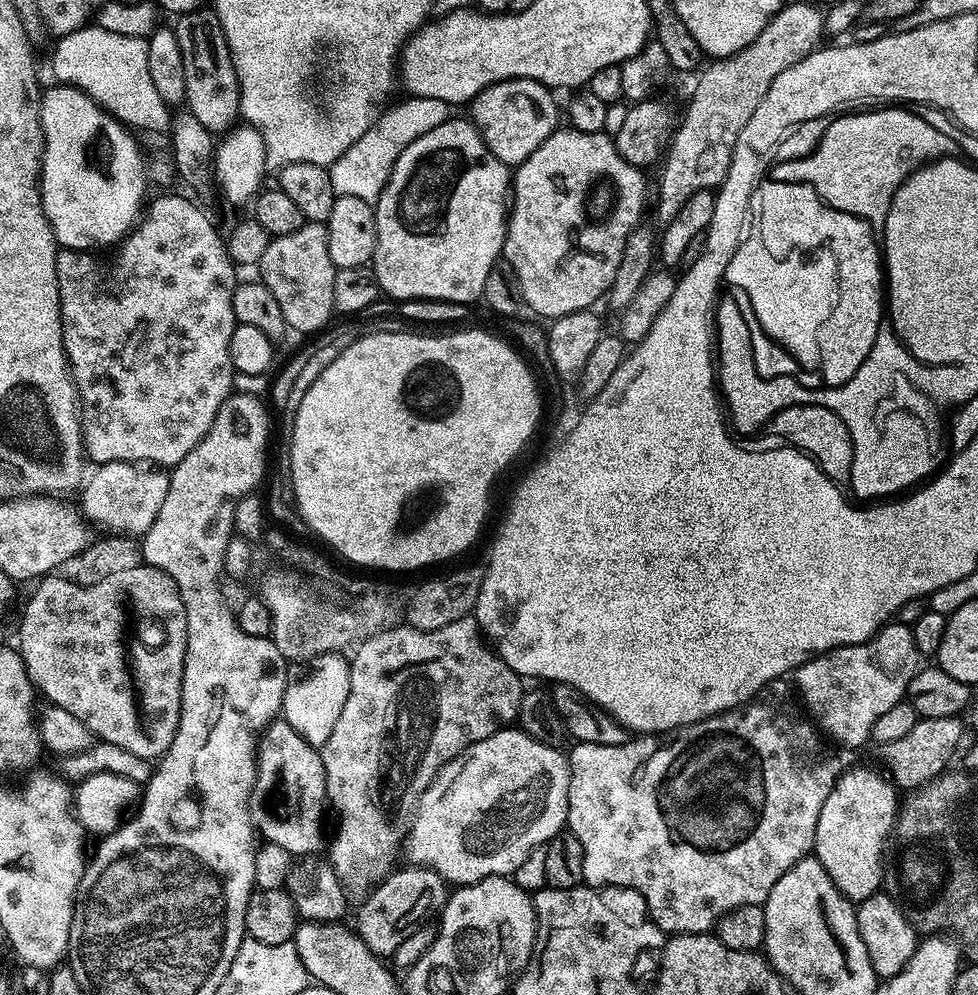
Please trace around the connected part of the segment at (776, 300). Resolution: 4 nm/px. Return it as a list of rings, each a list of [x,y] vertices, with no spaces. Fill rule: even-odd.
[[[765,178],[761,184],[759,181],[753,187],[752,233],[750,238],[746,238],[746,242],[742,242],[738,254],[734,254],[734,258],[730,258],[730,266],[726,266],[724,278],[727,287],[738,288],[745,292],[743,299],[746,302],[741,303],[740,309],[742,310],[742,318],[746,318],[746,322],[750,322],[752,357],[760,376],[784,376],[786,366],[790,370],[796,370],[796,364],[792,364],[792,362],[794,360],[804,362],[804,340],[812,342],[812,334],[814,334],[814,344],[808,344],[814,350],[814,354],[812,354],[812,358],[808,356],[808,360],[810,360],[810,364],[818,364],[818,368],[814,370],[814,374],[818,376],[818,388],[841,388],[846,381],[854,378],[858,366],[862,366],[862,362],[866,362],[866,358],[876,341],[876,335],[882,331],[882,321],[886,316],[886,273],[882,267],[882,249],[878,243],[878,237],[867,220],[863,220],[861,216],[846,214],[842,210],[831,208],[829,204],[825,204],[820,199],[820,195],[809,184],[791,184],[790,182],[778,182],[771,178]]]

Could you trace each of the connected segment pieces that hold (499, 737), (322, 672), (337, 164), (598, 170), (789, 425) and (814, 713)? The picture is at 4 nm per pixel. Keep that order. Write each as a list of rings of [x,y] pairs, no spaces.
[[[505,726],[500,731],[490,734],[490,738],[482,738],[482,742],[474,742],[466,750],[462,750],[462,754],[458,754],[450,762],[446,762],[446,766],[442,766],[442,770],[430,782],[428,789],[420,795],[414,815],[410,820],[410,834],[412,830],[411,863],[421,868],[431,868],[452,886],[473,884],[487,876],[511,877],[518,870],[518,866],[522,866],[522,862],[526,862],[526,858],[530,858],[534,849],[545,847],[548,841],[553,840],[559,832],[565,831],[568,823],[568,791],[570,790],[571,777],[567,755],[561,749],[551,748],[542,741],[535,740],[521,731],[519,727]]]
[[[337,651],[313,657],[307,661],[305,668],[308,669],[301,676],[293,675],[284,691],[282,718],[317,750],[330,738],[334,722],[338,722],[338,714],[342,714],[342,706],[346,706],[346,694],[350,694],[350,664],[341,656]]]
[[[408,96],[396,105],[385,107],[379,118],[354,142],[333,164],[328,168],[330,186],[336,191],[337,196],[362,198],[362,202],[375,205],[382,194],[402,150],[410,146],[422,134],[430,134],[434,126],[442,126],[450,118],[450,106],[442,102],[442,98],[422,98],[421,96]]]
[[[557,130],[552,133],[526,162],[514,172],[514,187],[510,192],[510,215],[506,220],[503,259],[514,266],[518,274],[524,303],[540,316],[555,318],[583,312],[603,297],[618,274],[622,250],[628,235],[641,223],[644,199],[648,196],[645,173],[618,154],[615,139],[604,132]]]
[[[795,404],[783,408],[777,416],[771,416],[766,432],[776,439],[773,441],[806,453],[836,485],[844,486],[851,481],[854,446],[850,430],[846,430],[846,422],[842,422],[834,410],[826,410],[817,404]]]
[[[890,622],[884,625],[871,640],[849,647],[838,647],[808,660],[794,674],[794,679],[806,702],[805,709],[817,727],[846,746],[860,746],[871,739],[876,720],[886,714],[892,706],[903,701],[909,682],[922,666],[922,657],[914,644],[912,629],[907,624]]]

